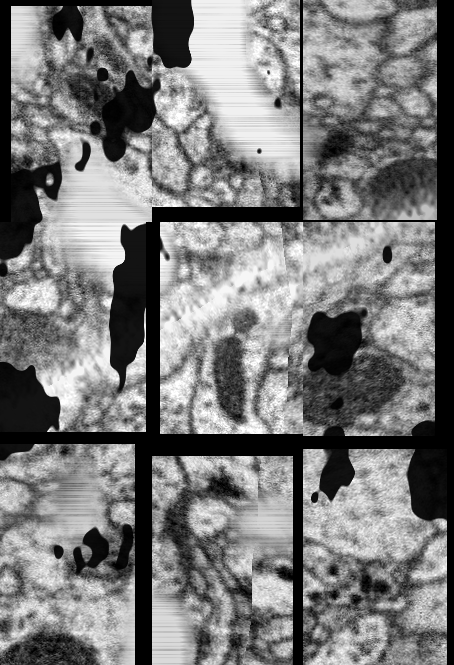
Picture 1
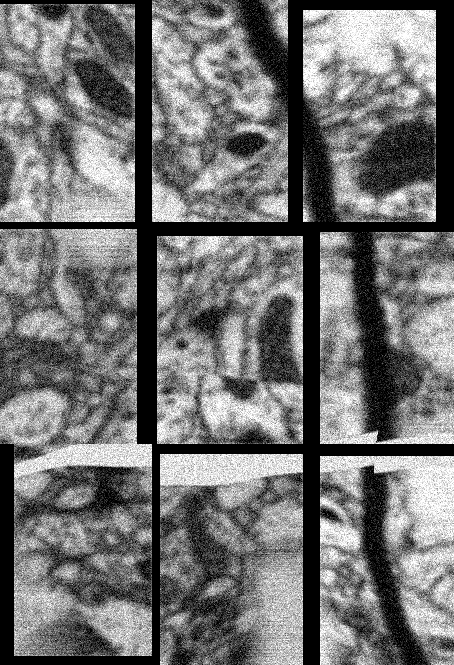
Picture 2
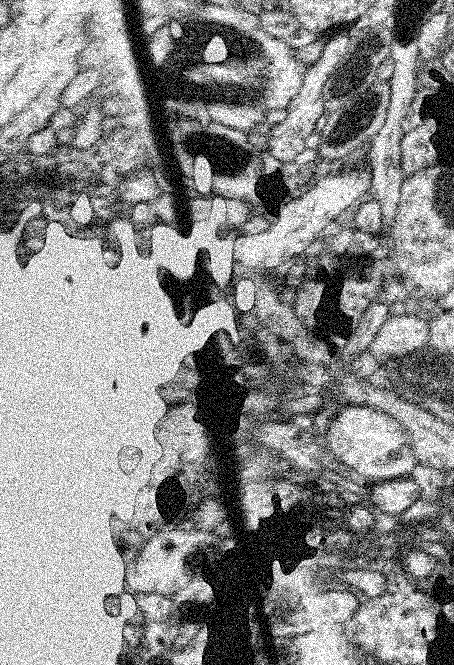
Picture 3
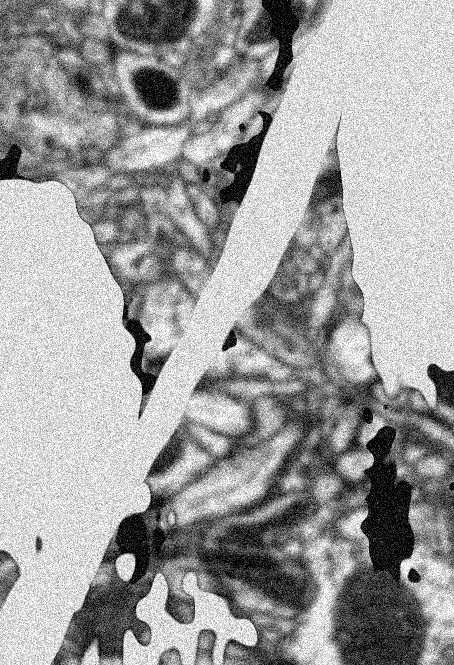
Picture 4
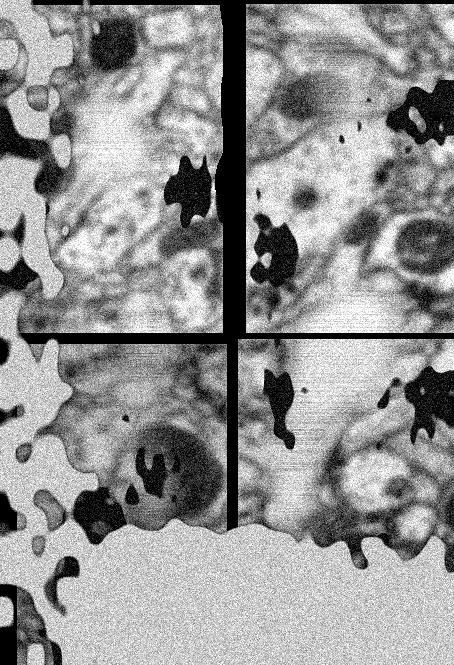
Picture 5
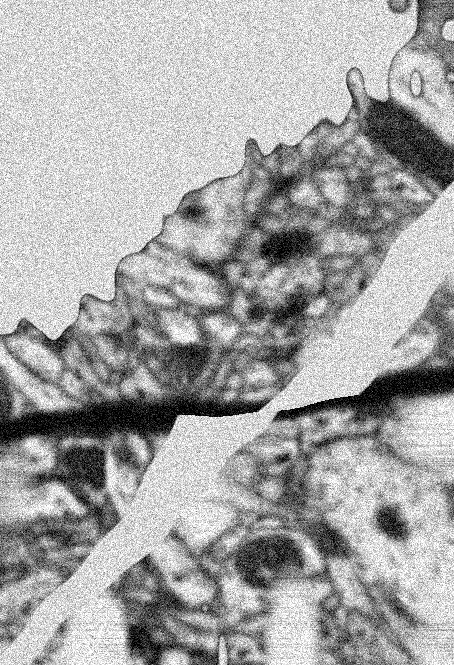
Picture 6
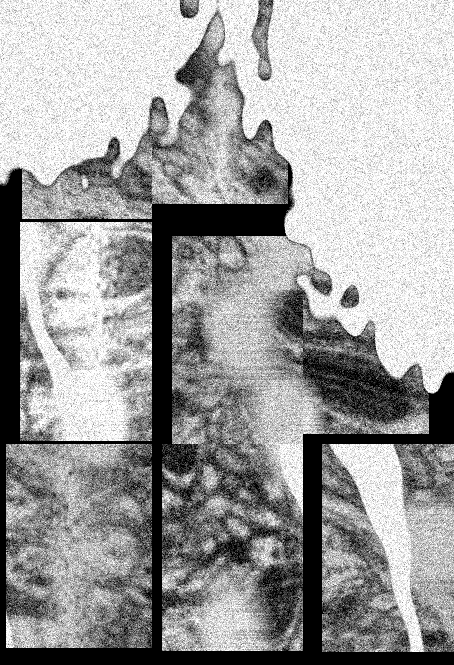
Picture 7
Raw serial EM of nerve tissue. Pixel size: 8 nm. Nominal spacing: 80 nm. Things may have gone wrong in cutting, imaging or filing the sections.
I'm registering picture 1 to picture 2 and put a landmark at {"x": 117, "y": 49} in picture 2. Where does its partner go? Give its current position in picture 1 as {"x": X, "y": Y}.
{"x": 115, "y": 70}

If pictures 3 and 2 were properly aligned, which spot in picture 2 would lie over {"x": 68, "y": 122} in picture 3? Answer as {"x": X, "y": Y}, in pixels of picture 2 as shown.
{"x": 377, "y": 93}

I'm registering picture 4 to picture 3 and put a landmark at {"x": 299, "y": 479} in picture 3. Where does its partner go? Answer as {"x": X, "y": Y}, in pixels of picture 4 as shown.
{"x": 312, "y": 390}

